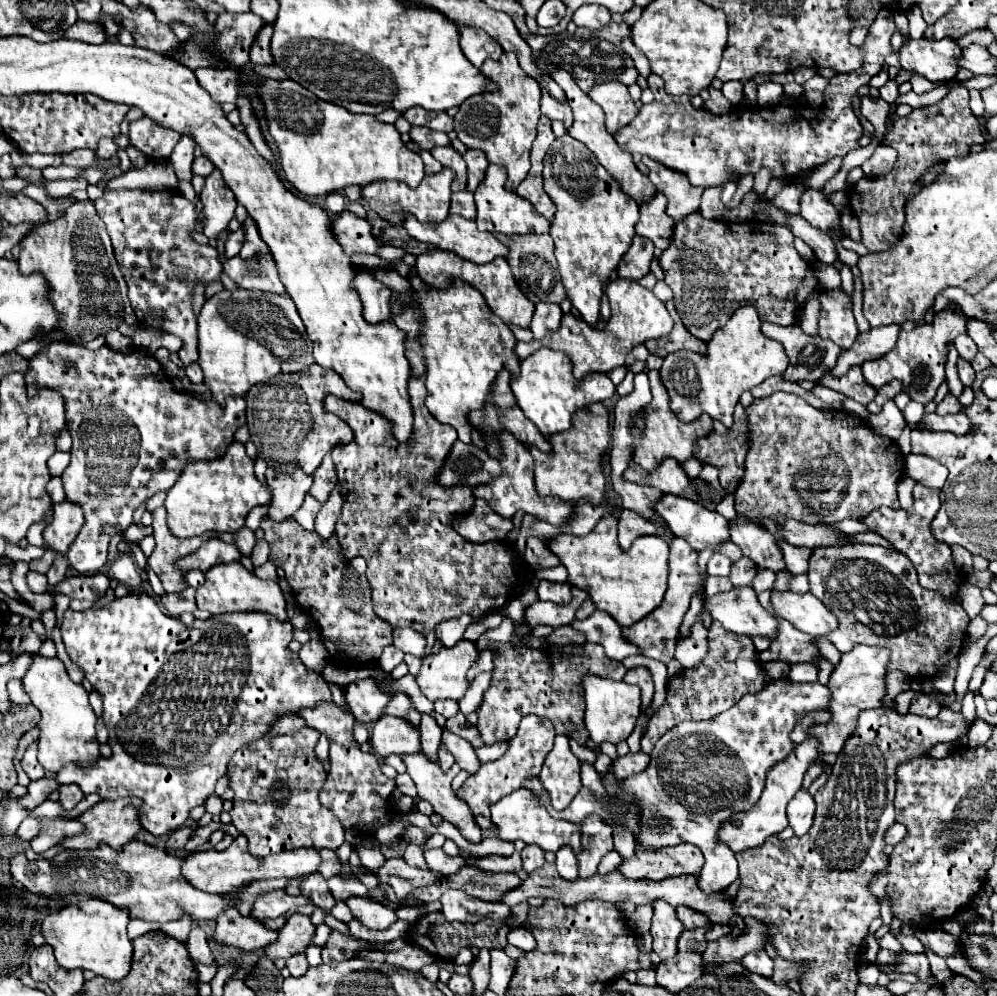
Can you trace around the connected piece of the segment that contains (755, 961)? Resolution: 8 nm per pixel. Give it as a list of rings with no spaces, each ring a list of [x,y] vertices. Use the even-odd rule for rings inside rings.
[[[757,951],[757,953],[749,953],[741,959],[741,963],[747,967],[747,971],[763,975],[763,977],[771,977],[773,975],[773,959],[765,953],[765,951]]]

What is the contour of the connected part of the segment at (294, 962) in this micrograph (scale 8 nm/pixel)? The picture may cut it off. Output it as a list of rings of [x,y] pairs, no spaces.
[[[297,953],[297,955],[293,955],[293,957],[287,959],[287,969],[289,969],[289,973],[291,973],[293,977],[305,975],[307,967],[309,967],[309,963],[307,963],[305,953]]]

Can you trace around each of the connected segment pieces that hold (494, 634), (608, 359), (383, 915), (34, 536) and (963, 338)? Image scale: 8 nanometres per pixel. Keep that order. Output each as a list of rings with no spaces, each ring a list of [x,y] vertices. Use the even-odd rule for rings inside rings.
[[[505,618],[500,626],[496,629],[488,629],[476,642],[479,649],[485,650],[492,642],[513,642],[517,639],[513,635],[513,624],[509,618]]]
[[[613,279],[607,285],[607,297],[611,309],[611,317],[603,331],[597,331],[597,329],[589,327],[587,323],[583,323],[583,319],[575,317],[573,313],[567,313],[567,315],[563,315],[561,327],[559,327],[559,331],[555,335],[551,335],[547,339],[541,339],[541,341],[519,343],[517,345],[519,359],[529,357],[539,347],[561,349],[571,359],[575,379],[585,379],[585,375],[589,375],[589,373],[607,373],[607,371],[623,365],[627,353],[635,345],[645,343],[647,339],[665,337],[673,329],[673,319],[669,317],[669,313],[665,309],[665,303],[659,301],[649,289],[641,287],[637,281]]]
[[[349,897],[347,905],[351,907],[353,915],[369,929],[389,929],[397,921],[395,909],[365,897]]]
[[[53,508],[51,511],[47,513],[47,517],[38,523],[35,523],[31,526],[31,529],[27,531],[27,541],[31,543],[31,545],[45,545],[45,539],[43,539],[43,530],[48,524],[45,520],[52,520],[53,519]]]
[[[963,333],[963,335],[959,335],[959,337],[955,339],[955,347],[957,347],[957,351],[959,351],[959,355],[961,355],[963,359],[973,361],[973,357],[977,355],[977,345],[969,339],[967,333]]]

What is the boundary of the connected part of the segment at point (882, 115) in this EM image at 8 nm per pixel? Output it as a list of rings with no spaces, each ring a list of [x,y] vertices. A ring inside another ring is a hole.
[[[869,96],[861,97],[860,113],[874,126],[873,137],[880,140],[886,131],[886,118],[890,113],[890,104],[883,99],[871,100]]]

